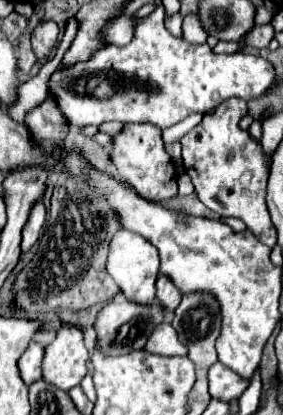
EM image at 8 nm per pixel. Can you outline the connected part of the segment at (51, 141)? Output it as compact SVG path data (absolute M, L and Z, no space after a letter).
M50 94L38 108L34 108L26 114L24 124L30 130L32 140L36 144L40 144L44 148L44 152L48 152L50 156L54 156L54 152L58 148L62 148L64 138L68 134L66 118L62 116L54 96L50 96Z

